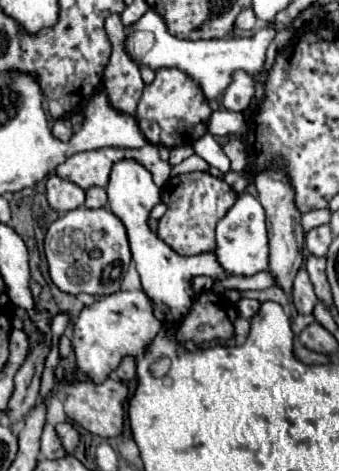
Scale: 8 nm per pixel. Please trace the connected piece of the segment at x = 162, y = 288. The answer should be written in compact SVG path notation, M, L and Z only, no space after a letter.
M119 160L111 168L109 176L109 210L123 222L127 230L127 240L131 248L131 256L137 264L137 272L141 276L143 292L163 308L165 322L177 324L189 312L193 302L193 288L189 282L193 276L213 276L213 280L221 280L225 272L221 272L221 264L217 264L215 252L203 252L201 256L179 256L169 248L155 232L149 230L147 218L155 204L161 202L161 190L155 186L151 172L137 160Z

